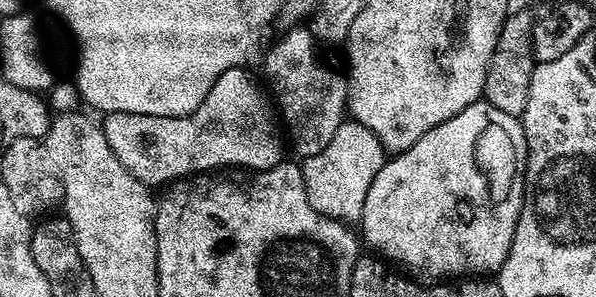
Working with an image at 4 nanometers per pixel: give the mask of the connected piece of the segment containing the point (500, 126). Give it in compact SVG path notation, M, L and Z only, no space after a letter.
M484 100L476 101L468 108L464 108L464 112L452 116L452 120L444 120L444 124L436 124L436 128L432 128L432 132L424 132L424 136L420 136L420 140L416 140L416 144L412 144L412 148L393 155L382 165L380 172L376 172L376 180L372 180L372 188L368 188L368 196L364 196L364 212L360 219L361 237L364 239L365 245L367 242L375 250L371 250L375 255L381 256L391 263L399 262L400 265L407 266L411 270L407 270L411 275L422 280L458 280L463 276L497 275L498 269L502 267L512 248L512 236L516 232L516 224L522 211L525 161L526 137L521 121L513 114L500 112L500 108L492 108L492 104L488 104Z

